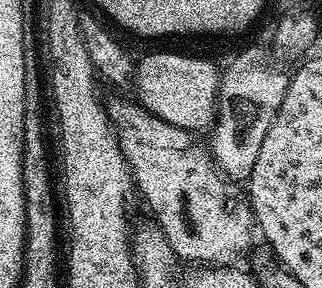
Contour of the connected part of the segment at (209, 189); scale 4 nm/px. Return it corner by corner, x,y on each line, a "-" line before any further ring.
114,100
113,103
108,103
107,109
121,139
121,151
125,153
133,172
136,189
142,190
146,200
153,205
157,216
155,222
161,227
178,259
187,258
205,266
232,267
240,263
237,261
252,248
253,241
257,238
258,223
255,221
252,201
247,197
246,191
242,187
240,190
237,187
240,185
234,179
222,173
212,153
206,147
204,150
193,139
196,137
190,131
164,122
140,101
133,106
124,106
121,100

